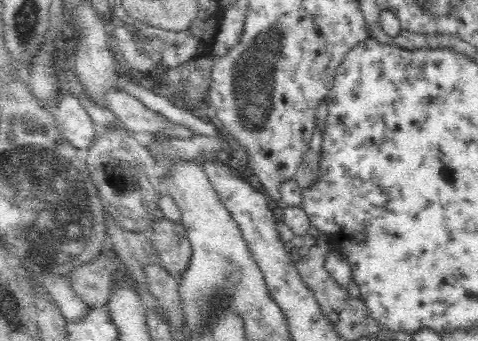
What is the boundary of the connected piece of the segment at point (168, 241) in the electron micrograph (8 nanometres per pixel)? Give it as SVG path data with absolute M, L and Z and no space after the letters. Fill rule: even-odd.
M164 217L161 222L155 222L154 231L151 234L159 259L168 272L177 280L181 281L191 264L191 250L179 250L177 242L180 237L186 236L185 228L181 223L174 223Z

